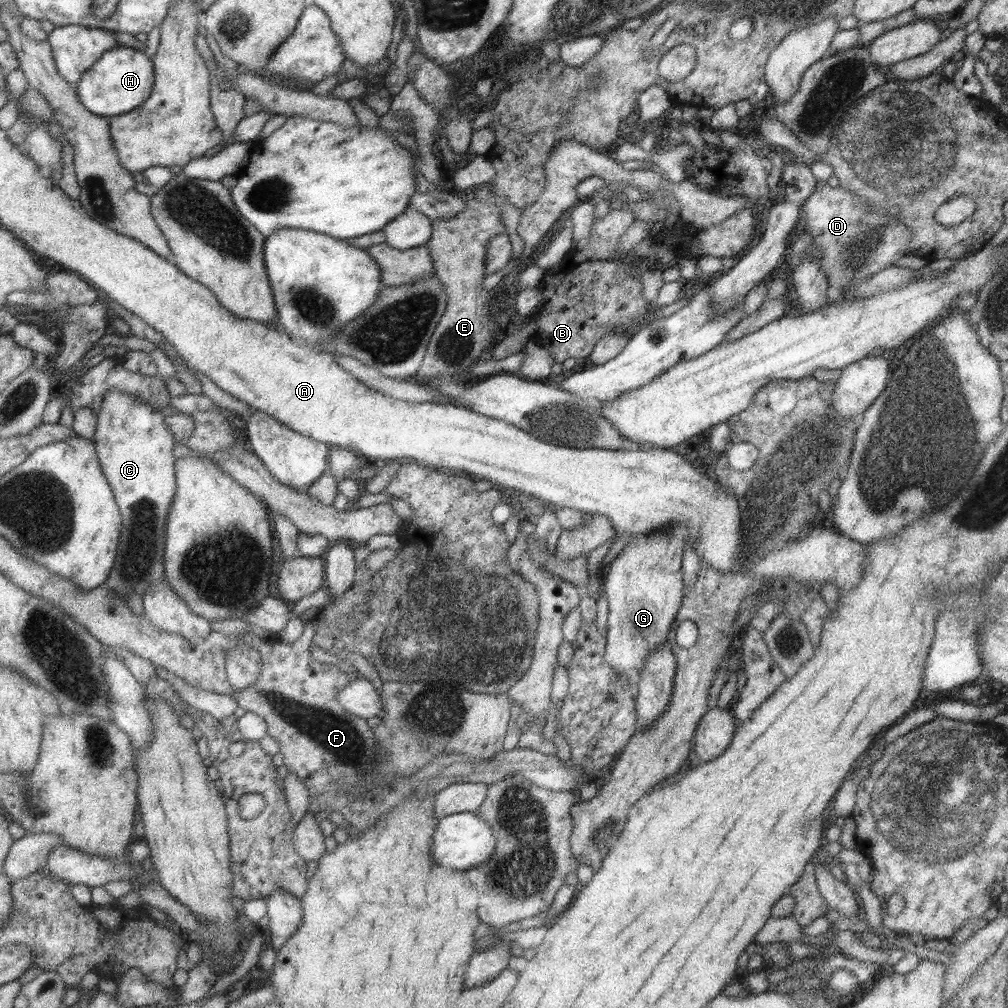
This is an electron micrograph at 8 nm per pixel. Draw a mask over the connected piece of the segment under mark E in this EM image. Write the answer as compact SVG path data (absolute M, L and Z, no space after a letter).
M475 197L468 199L464 209L451 219L430 219L431 234L429 240L424 244L432 260L434 274L440 280L447 296L446 308L440 316L430 339L428 340L424 357L420 367L415 373L415 379L424 380L435 375L453 375L469 369L486 346L493 342L493 334L497 332L497 322L489 319L489 304L491 296L488 290L482 288L484 271L484 252L487 241L493 235L504 232L504 226L500 223L500 210L497 204L492 202L475 201Z

